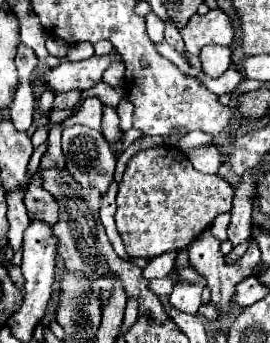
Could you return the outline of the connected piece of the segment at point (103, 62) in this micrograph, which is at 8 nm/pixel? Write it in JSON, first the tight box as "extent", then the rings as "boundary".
{"extent":[44,49,122,93],"boundary":[[[112,49],[108,55],[102,55],[102,57],[92,55],[90,59],[78,61],[78,63],[62,61],[56,69],[44,71],[44,83],[56,93],[70,91],[70,89],[90,89],[100,83],[102,73],[114,61],[122,61],[116,49]]]}

